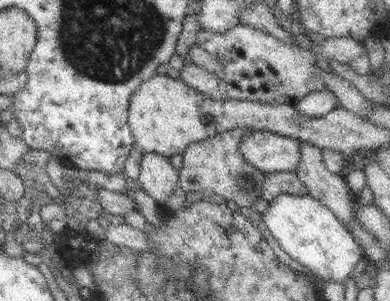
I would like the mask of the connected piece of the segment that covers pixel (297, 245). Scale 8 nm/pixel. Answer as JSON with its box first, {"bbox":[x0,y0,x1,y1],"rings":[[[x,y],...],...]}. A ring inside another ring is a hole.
{"bbox":[261,193,364,284],"rings":[[[287,193],[280,194],[269,202],[269,207],[261,216],[281,249],[300,265],[310,269],[310,272],[321,279],[321,281],[345,284],[351,274],[353,274],[355,265],[362,259],[364,250],[359,245],[359,242],[355,240],[355,236],[351,234],[351,231],[335,216],[334,212],[331,212],[327,206],[309,194],[305,196]]]}

